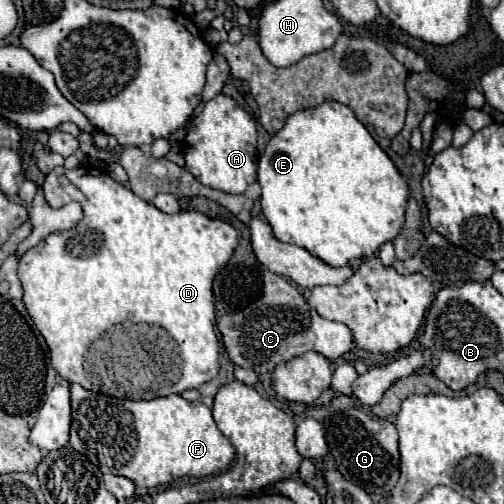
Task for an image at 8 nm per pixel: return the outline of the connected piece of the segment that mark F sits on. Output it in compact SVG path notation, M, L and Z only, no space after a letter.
M71 383L71 407L73 407L73 423L71 423L69 445L75 451L81 451L91 463L97 463L97 467L101 467L101 473L123 475L141 487L157 487L177 477L217 475L225 471L235 459L235 447L217 429L211 409L199 401L195 403L185 401L181 395L157 397L151 401L129 401L93 393L77 383Z

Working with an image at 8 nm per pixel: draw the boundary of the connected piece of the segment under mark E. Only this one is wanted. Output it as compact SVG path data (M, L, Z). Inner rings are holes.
M323 101L317 107L309 107L309 109L301 109L293 115L287 117L285 125L281 131L277 131L271 141L267 143L263 155L259 157L259 167L257 167L257 181L261 185L261 209L265 219L269 221L269 225L273 227L273 233L279 241L289 243L289 245L297 245L307 249L311 255L319 257L321 261L325 261L331 267L343 267L353 259L363 259L365 255L373 255L385 241L393 241L397 231L403 225L403 215L405 215L405 203L409 197L409 187L403 181L403 177L399 175L399 171L395 169L393 161L387 157L385 151L381 151L381 147L375 143L375 139L371 137L371 133L365 129L365 125L355 117L355 113L339 103L339 101Z

